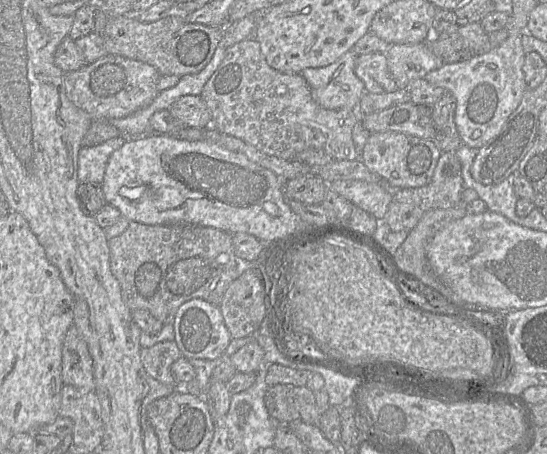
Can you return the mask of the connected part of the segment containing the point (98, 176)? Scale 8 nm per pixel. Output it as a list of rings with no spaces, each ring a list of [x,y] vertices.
[[[121,135],[93,147],[82,147],[78,153],[79,183],[102,185],[110,155],[132,137]]]

